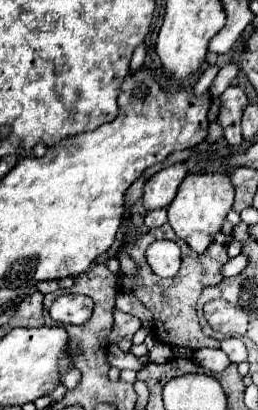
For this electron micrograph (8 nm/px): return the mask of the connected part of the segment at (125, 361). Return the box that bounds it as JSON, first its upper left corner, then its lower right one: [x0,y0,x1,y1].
[107,344,149,371]

